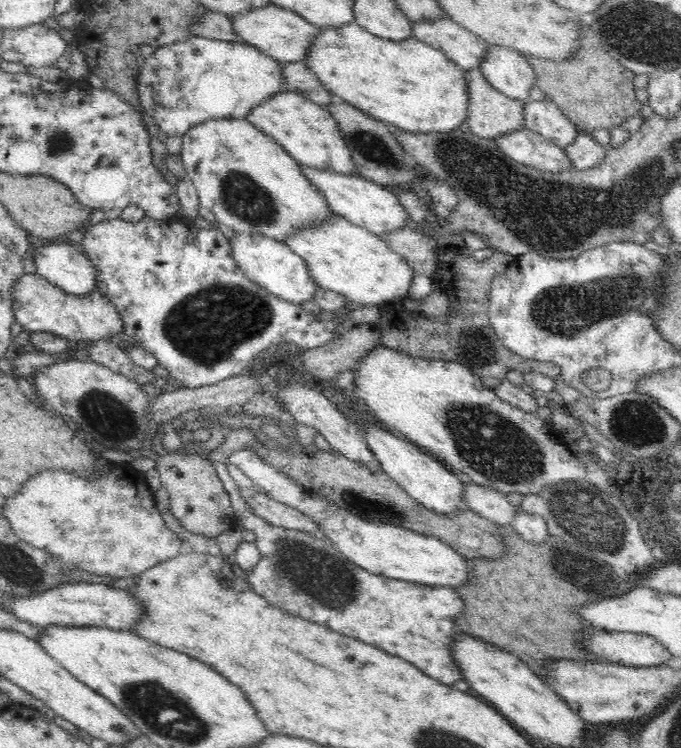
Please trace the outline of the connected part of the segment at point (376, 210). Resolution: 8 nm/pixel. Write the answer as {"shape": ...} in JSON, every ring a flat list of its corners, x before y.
{"shape":[[301,165,302,174,322,193,326,204,334,214,383,237,394,230,412,226,410,217,396,198,398,191,354,174,345,175,329,170,318,170]]}

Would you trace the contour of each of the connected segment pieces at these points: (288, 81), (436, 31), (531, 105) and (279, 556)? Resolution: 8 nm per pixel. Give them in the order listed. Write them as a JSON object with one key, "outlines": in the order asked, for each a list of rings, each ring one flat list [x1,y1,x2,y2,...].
{"outlines":[[[303,61,281,63,281,73,285,82,283,90,295,92,321,106,332,102,343,102,338,99,318,80,318,77]],[[450,18,413,22,411,36,443,52,462,70,479,68,488,43]],[[548,98,542,101,528,100,523,108,525,128,541,134,558,146,565,147,580,134,580,128]],[[232,429,219,447,204,454,213,464,230,496,238,529,251,530,256,535,254,543,259,550,259,561,247,572,247,581,253,591,287,613,308,618,316,624,328,626,334,632,408,660,412,666,444,684,463,680,463,672,458,670,459,666,448,646,450,640,454,640,453,634,459,631,454,622,454,617,463,611,463,600,459,593,450,587,430,586,372,574,349,561,328,539,274,526,256,516,228,475,226,464,232,452,253,450,257,444,252,430]]]}

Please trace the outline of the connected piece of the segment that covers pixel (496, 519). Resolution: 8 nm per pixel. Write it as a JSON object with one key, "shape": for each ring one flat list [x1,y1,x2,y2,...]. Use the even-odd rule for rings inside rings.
{"shape":[[471,482,463,484,463,491,464,497,466,497,464,498,464,501,466,501,466,504,470,509,498,525,510,525,514,520,516,513,520,510,509,502,506,495,500,493,496,489]]}

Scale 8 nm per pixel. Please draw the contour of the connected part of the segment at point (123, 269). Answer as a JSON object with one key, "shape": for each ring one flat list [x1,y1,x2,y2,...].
{"shape":[[144,216,140,222,128,222,117,217,112,220,104,220,87,228,83,241,79,245,83,253,92,261,93,267,97,270,96,290,105,296,108,301,116,307,123,320,123,332,126,336,134,338,137,344,146,352,152,354,160,366,163,366,169,373,167,385,175,385,187,388,199,388,207,385,214,385,223,382,228,378,243,376,250,371,257,361,257,355,262,350,273,349,280,342,286,342,302,351,313,349,334,340,336,336,347,327,332,320,320,320,313,313,302,309,300,305,284,301,271,292,264,290,255,282,252,282,236,264,231,257,231,244,215,228,198,229,194,223,186,218,177,219,154,219]]}

